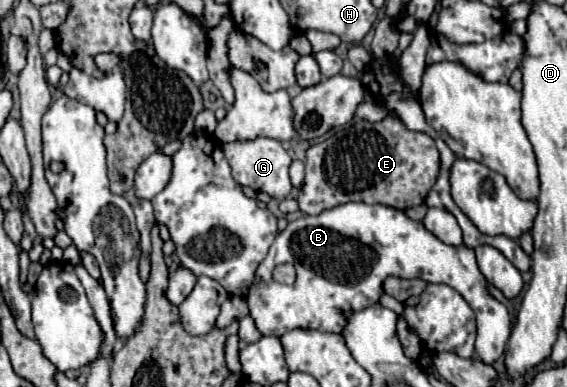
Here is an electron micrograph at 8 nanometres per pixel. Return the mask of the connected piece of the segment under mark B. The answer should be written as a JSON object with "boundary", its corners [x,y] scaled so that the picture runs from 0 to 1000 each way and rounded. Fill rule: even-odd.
{"boundary":[[[614,522],[571,543],[561,558],[536,558],[511,574],[504,594],[487,610],[473,661],[455,687],[434,780],[462,868],[497,868],[519,848],[603,858],[610,842],[603,806],[663,786],[674,765],[674,729],[684,713],[741,718],[762,734],[780,729],[808,749],[840,811],[840,915],[857,941],[871,941],[889,915],[903,827],[896,796],[861,760],[861,729],[843,698],[836,646],[818,630],[780,630],[744,574],[723,568],[709,543],[688,532]],[[504,677],[522,687],[519,739],[490,734],[480,718],[480,693]]]}

